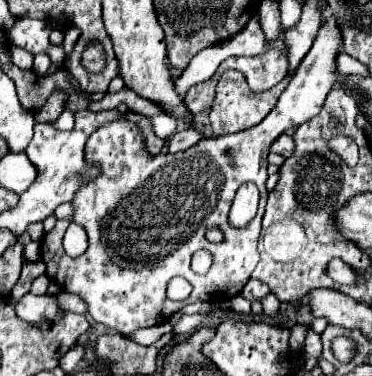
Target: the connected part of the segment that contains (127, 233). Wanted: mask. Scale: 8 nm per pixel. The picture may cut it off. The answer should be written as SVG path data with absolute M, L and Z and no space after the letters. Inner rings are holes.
M327 16L319 28L319 34L311 50L307 52L295 76L291 78L287 90L281 94L279 102L265 116L265 120L259 122L255 128L219 136L219 138L203 138L181 154L159 154L159 156L147 154L141 132L135 128L135 124L127 120L115 120L99 128L97 132L93 132L85 146L85 160L91 164L99 164L101 174L95 180L89 180L87 184L79 186L79 190L75 192L71 200L73 218L59 220L55 228L49 234L45 234L41 242L41 248L43 248L41 258L47 264L47 276L53 278L59 286L63 286L67 292L81 296L89 304L89 316L95 322L105 324L107 328L115 328L121 334L131 334L139 328L165 322L171 318L171 314L179 312L183 306L191 302L201 300L201 302L215 304L215 302L223 302L223 300L237 296L247 284L251 272L255 270L259 262L257 242L259 242L261 218L263 218L267 194L269 194L265 188L269 148L281 134L295 130L297 126L305 124L307 120L315 118L321 112L327 94L337 84L337 76L339 76L337 56L341 52L341 44L343 44L341 30L337 26L335 16ZM245 182L253 182L259 188L259 214L245 228L235 228L227 224L227 216L229 216L229 208L231 208L237 188ZM71 222L83 226L89 238L89 248L77 258L69 258L63 250L63 236ZM207 228L219 228L225 234L225 242L211 244L205 238ZM201 248L207 248L209 252L213 252L213 266L209 274L205 276L197 276L189 268L189 260L193 252ZM175 276L183 276L185 280L191 280L191 286L193 286L191 296L183 302L173 302L167 298L167 284Z

